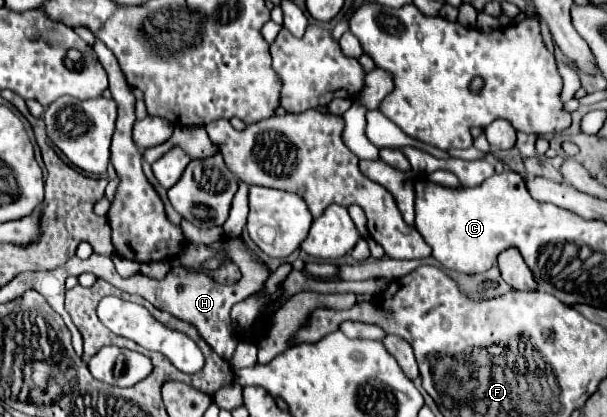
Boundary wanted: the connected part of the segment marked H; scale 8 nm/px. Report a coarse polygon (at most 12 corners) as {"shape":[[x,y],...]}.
{"shape":[[92,255],[90,273],[194,325],[227,361],[238,339],[234,285],[172,267],[160,281],[124,279],[110,257]]}

